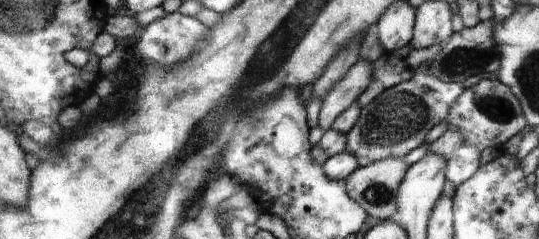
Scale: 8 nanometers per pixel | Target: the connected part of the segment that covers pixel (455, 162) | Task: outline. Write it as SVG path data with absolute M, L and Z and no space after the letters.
M460 145L447 160L446 177L454 186L466 182L480 168L480 151L470 145Z

